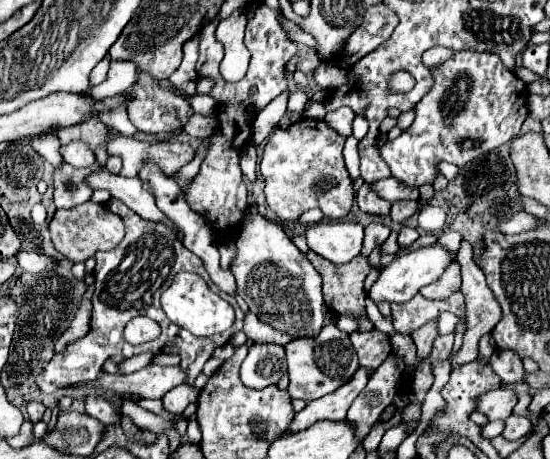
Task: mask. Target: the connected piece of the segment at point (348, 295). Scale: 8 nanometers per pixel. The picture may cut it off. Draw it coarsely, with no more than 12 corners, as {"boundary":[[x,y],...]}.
{"boundary":[[307,254],[329,308],[373,330],[365,316],[365,256],[333,264]]}

